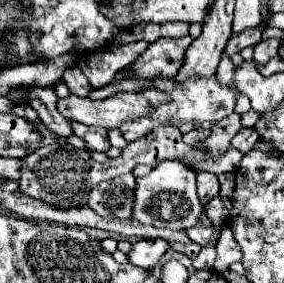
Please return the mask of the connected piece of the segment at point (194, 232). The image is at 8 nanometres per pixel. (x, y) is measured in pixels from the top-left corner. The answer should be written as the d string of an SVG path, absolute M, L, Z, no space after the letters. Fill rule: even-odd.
M203 214L203 220L199 220L199 224L195 228L189 228L187 230L189 238L201 246L207 246L207 244L215 244L217 236L219 236L219 230L213 230L211 228L211 222L207 220L207 216Z

